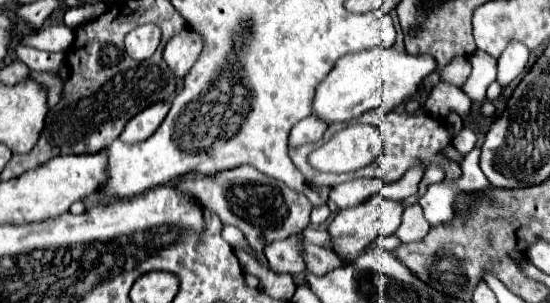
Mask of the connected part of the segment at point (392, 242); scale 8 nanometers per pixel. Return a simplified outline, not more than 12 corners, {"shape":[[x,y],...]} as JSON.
{"shape":[[396,235],[374,241],[374,249],[394,251],[400,241]]}

